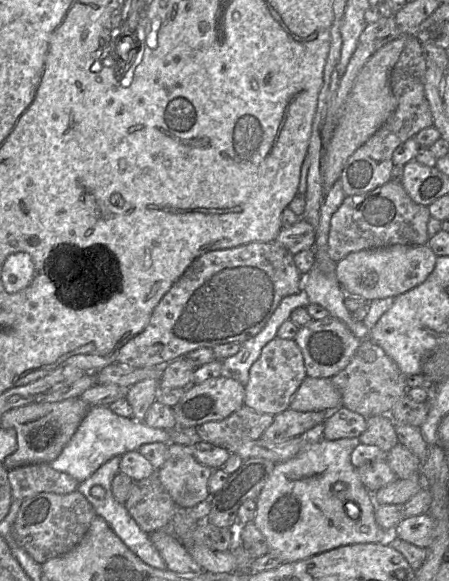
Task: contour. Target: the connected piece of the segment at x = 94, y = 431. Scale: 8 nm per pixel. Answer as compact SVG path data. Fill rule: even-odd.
M105 405L90 407L60 455L49 464L56 471L67 473L80 483L115 456L121 457L148 443L174 444L172 443L172 433L175 429L176 427L171 430L149 427L133 418L119 416Z

